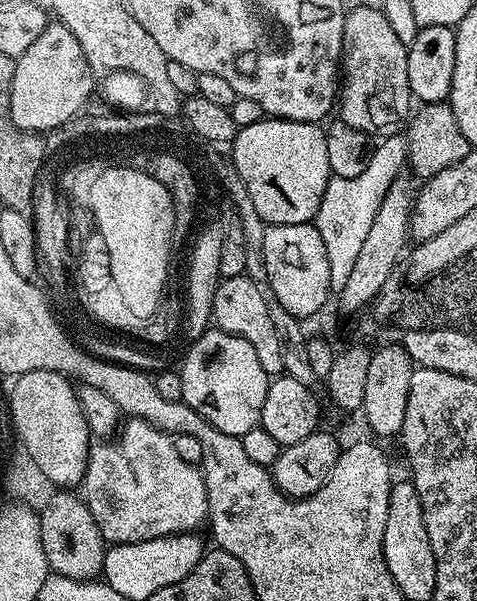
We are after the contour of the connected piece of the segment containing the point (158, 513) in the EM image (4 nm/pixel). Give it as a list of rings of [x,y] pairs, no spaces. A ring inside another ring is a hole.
[[[127,417],[121,423],[120,429],[109,440],[98,440],[91,445],[88,464],[86,465],[86,475],[80,483],[80,497],[85,502],[88,512],[92,512],[92,520],[96,520],[96,528],[100,528],[102,540],[107,544],[119,546],[120,544],[132,544],[133,542],[143,542],[144,540],[156,540],[169,534],[189,534],[197,531],[198,525],[207,521],[210,513],[208,506],[208,492],[201,469],[192,464],[187,464],[176,452],[176,444],[171,435],[164,433],[160,428],[148,424],[139,418]]]

